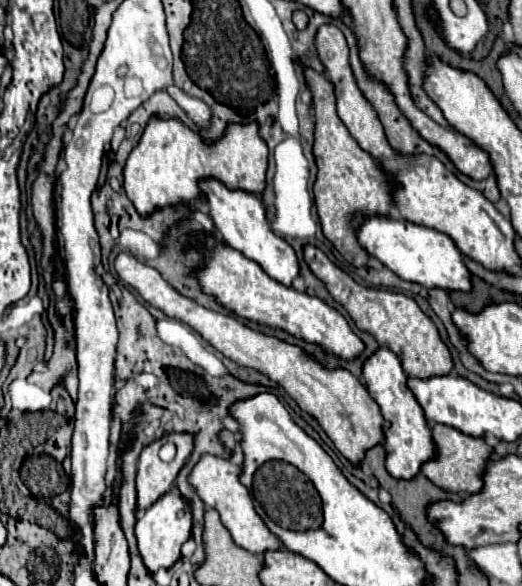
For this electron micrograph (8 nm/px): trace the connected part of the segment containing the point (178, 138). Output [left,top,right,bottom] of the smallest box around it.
[124,117,268,215]

